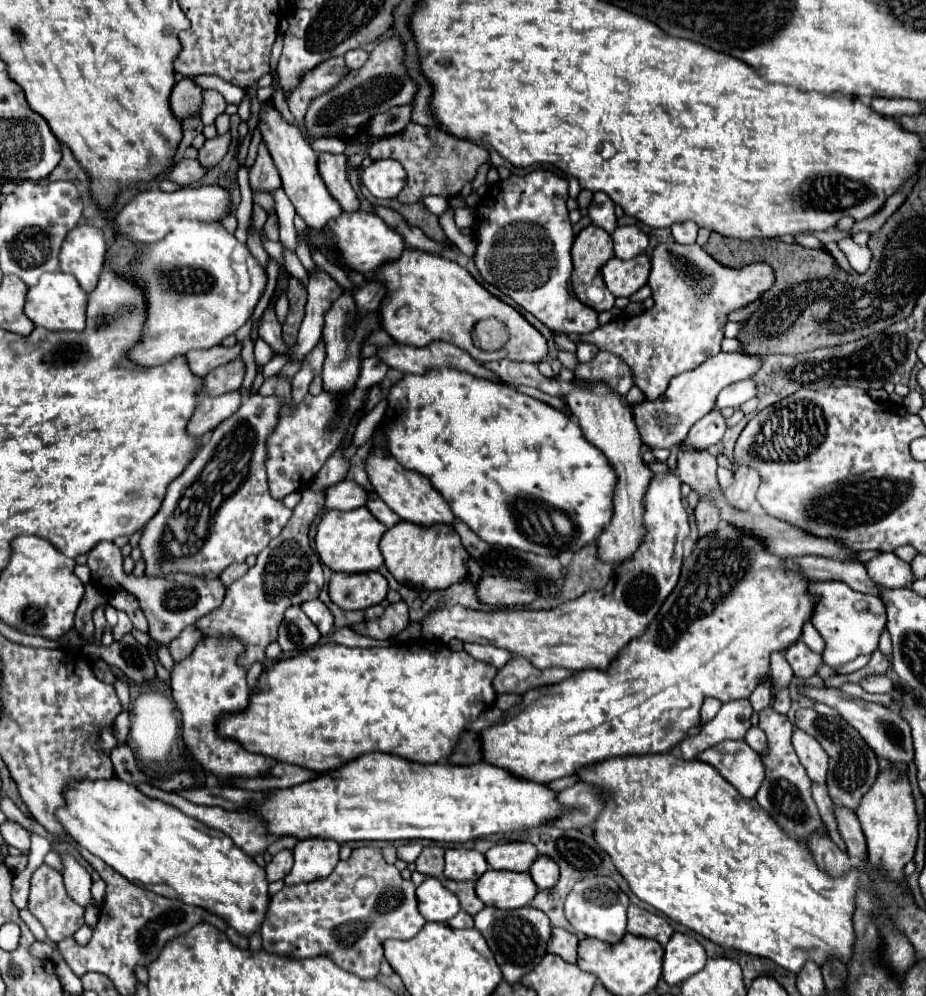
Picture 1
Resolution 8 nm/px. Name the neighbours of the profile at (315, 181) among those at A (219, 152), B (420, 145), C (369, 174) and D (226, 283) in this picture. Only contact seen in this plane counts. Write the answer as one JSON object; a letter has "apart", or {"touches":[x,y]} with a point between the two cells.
{"A":"apart","B":"apart","C":"apart","D":"apart"}

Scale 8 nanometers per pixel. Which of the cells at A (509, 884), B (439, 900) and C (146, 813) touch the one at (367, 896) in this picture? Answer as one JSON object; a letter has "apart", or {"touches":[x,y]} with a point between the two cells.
{"A":"apart","B":{"touches":[417,905]},"C":{"touches":[266,912]}}

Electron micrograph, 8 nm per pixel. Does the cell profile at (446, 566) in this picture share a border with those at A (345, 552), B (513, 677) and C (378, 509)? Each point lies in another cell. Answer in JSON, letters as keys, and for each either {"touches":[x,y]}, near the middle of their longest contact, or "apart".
{"A":{"touches":[379,546]},"B":"apart","C":{"touches":[395,524]}}

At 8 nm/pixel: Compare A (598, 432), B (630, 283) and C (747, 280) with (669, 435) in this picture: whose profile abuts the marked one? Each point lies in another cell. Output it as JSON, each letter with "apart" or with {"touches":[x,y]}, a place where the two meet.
{"A":{"touches":[636,426]},"B":"apart","C":{"touches":[680,373]}}

